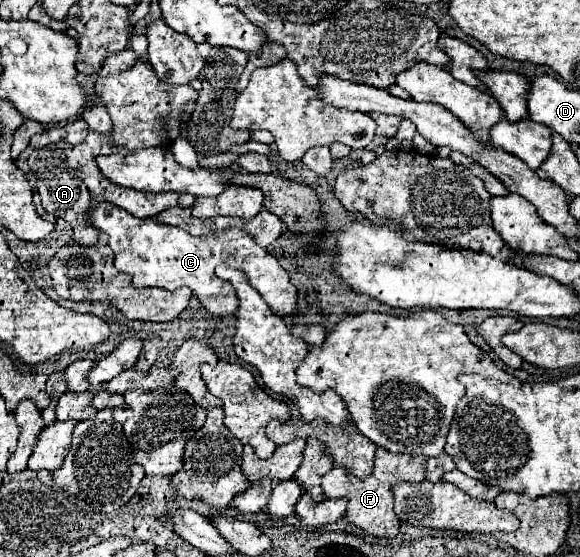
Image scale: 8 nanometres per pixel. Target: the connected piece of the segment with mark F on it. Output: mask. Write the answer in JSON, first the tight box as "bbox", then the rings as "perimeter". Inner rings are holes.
{"bbox":[323,447,427,537],"perimeter":[[[377,447],[373,475],[367,479],[359,479],[345,467],[333,467],[329,473],[323,475],[323,493],[325,497],[347,497],[347,519],[353,519],[353,525],[363,529],[365,533],[377,537],[395,537],[399,533],[399,519],[393,511],[393,483],[397,481],[411,481],[419,483],[425,481],[425,463],[427,459],[421,455],[409,453],[391,453]]]}

